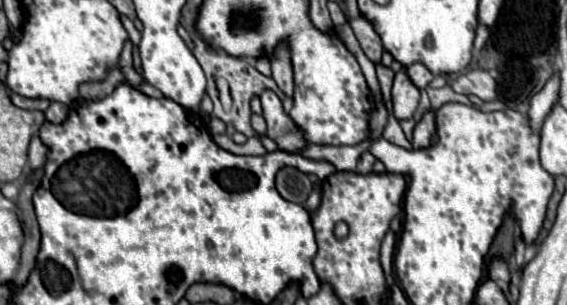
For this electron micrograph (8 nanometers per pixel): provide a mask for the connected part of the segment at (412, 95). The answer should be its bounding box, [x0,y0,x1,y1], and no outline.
[392,66,420,120]

